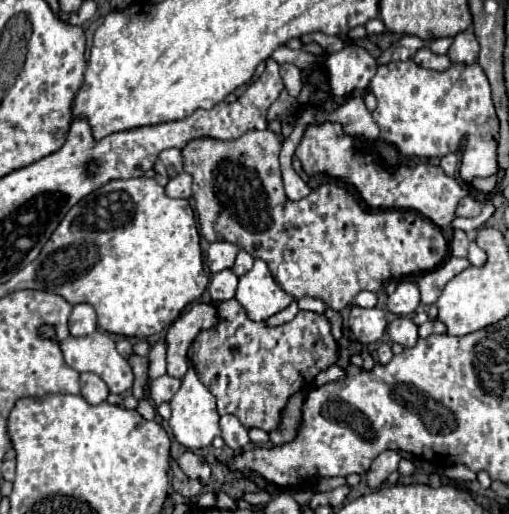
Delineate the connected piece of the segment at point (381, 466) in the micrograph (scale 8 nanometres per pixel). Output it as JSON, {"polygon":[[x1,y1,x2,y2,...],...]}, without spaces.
{"polygon":[[384,451,382,455,378,455,378,457,374,459,370,471,368,471,368,475,370,475,368,485,370,485,372,489,378,489,378,487,386,481,386,477,388,477,392,471,398,469,398,461,400,461,400,453,396,453,396,451]]}

